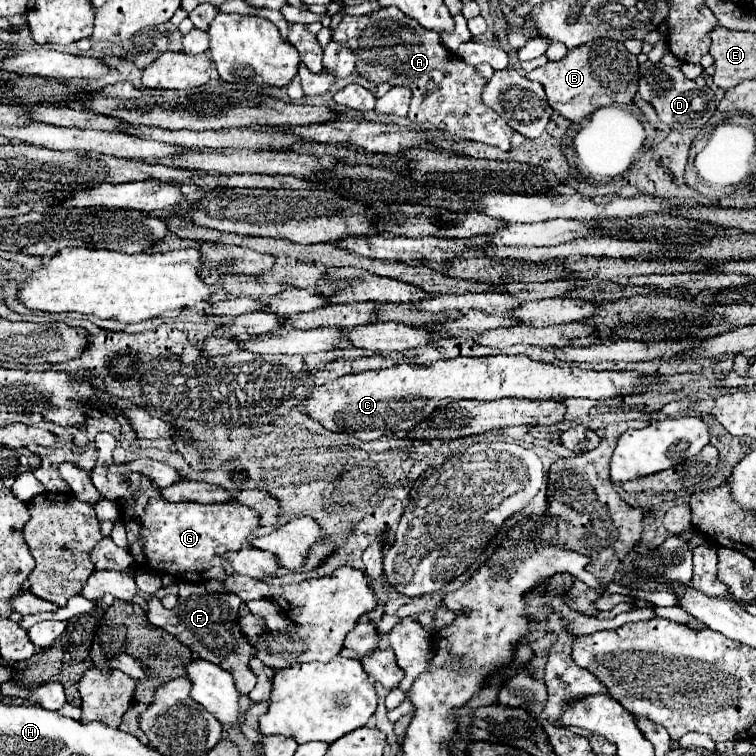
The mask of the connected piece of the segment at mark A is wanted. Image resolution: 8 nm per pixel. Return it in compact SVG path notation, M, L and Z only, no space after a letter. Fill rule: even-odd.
M381 8L365 16L343 16L339 26L331 28L331 40L355 52L355 72L371 84L379 86L387 82L391 86L411 88L411 122L431 124L433 130L443 132L447 142L473 140L511 150L511 136L515 130L481 100L487 80L475 66L453 56L441 44L437 32L425 30L397 8Z

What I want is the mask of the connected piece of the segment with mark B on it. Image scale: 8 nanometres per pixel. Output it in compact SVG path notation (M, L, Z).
M603 38L569 50L561 62L547 62L525 76L529 80L537 80L545 88L549 106L553 110L557 110L569 122L581 124L603 106L627 106L633 102L639 82L639 62L623 46L623 42Z

